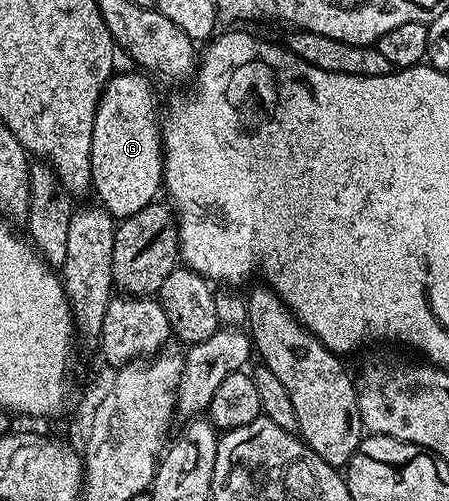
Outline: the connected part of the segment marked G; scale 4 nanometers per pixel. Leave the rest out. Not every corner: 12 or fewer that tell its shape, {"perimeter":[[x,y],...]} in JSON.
{"perimeter":[[117,72],[97,102],[91,190],[115,220],[163,184],[157,98]]}

